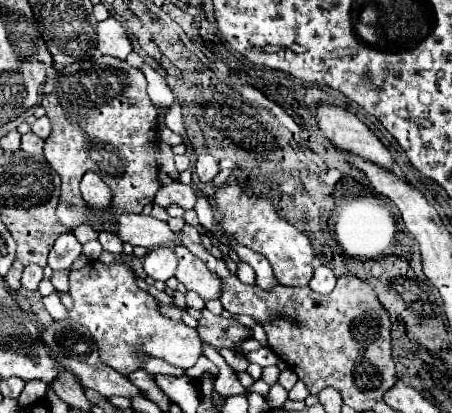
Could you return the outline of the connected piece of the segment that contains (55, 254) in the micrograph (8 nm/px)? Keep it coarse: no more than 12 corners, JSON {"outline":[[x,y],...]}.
{"outline":[[72,232],[62,234],[50,250],[48,266],[68,270],[82,254]]}

